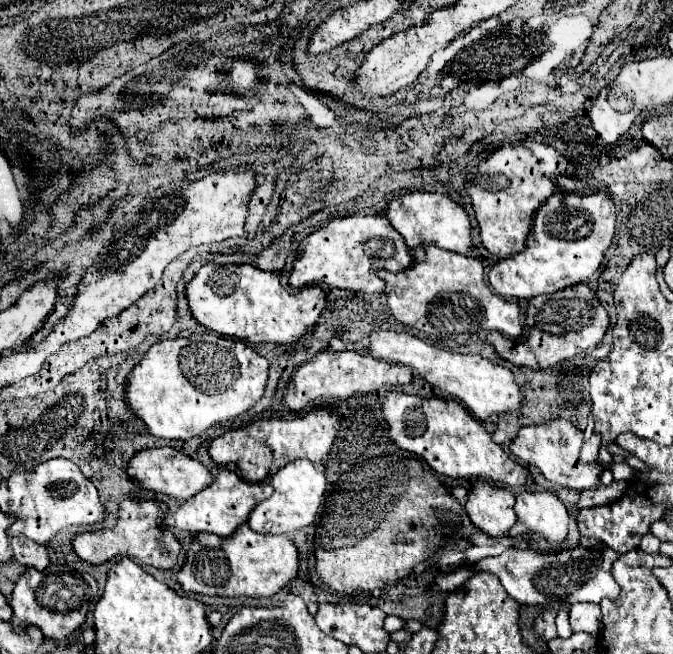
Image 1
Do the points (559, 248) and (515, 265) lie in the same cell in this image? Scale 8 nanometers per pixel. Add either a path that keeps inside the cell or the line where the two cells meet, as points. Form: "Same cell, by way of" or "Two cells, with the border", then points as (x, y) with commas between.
Same cell, by way of (554, 257), (544, 267)

